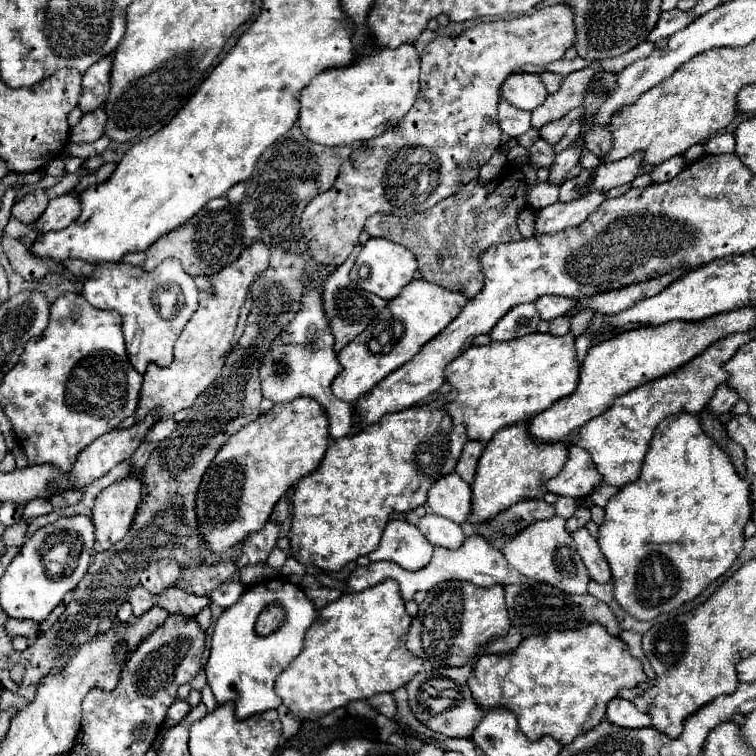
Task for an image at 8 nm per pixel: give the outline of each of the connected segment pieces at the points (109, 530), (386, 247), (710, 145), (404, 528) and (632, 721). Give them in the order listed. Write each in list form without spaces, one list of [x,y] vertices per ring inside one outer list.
[[[126,476],[104,488],[92,508],[92,520],[96,526],[96,542],[102,550],[122,540],[130,528],[136,506],[140,500],[140,480]]]
[[[370,238],[362,246],[360,256],[356,258],[356,264],[350,272],[350,278],[360,288],[364,288],[372,294],[378,294],[384,300],[392,300],[402,292],[402,288],[406,284],[410,284],[414,280],[414,272],[416,272],[416,260],[410,250],[406,250],[402,244],[396,244],[386,238]]]
[[[728,132],[716,134],[716,136],[712,136],[704,144],[704,150],[708,154],[728,154],[728,152],[734,152],[734,136],[728,134]]]
[[[390,520],[384,528],[380,546],[368,554],[372,562],[392,560],[406,570],[422,570],[432,558],[434,546],[422,532],[406,520]]]
[[[624,698],[610,700],[608,710],[606,710],[606,718],[612,724],[618,724],[624,728],[644,728],[650,724],[650,716],[640,712],[638,708],[634,708],[634,704]]]

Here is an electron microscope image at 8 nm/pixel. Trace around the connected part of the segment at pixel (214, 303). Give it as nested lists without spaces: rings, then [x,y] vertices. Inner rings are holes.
[[[254,240],[242,250],[236,262],[210,276],[212,288],[208,292],[200,292],[200,306],[176,340],[172,364],[166,368],[150,364],[144,372],[136,408],[136,422],[144,420],[150,412],[154,412],[158,420],[162,420],[174,416],[182,408],[190,408],[194,400],[218,378],[224,366],[224,358],[244,332],[253,302],[251,286],[260,272],[268,268],[268,260],[270,248],[260,240]]]

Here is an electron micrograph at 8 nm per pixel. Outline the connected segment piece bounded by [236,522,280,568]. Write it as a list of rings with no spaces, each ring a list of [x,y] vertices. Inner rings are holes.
[[[266,522],[258,532],[252,532],[242,544],[242,556],[236,560],[238,568],[242,568],[246,564],[266,562],[268,554],[276,546],[278,532],[280,532],[280,524],[278,522]]]

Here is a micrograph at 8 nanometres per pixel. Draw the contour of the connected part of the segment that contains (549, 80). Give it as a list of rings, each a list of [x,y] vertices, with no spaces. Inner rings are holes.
[[[544,72],[544,74],[540,74],[540,78],[542,78],[542,82],[544,82],[544,86],[546,86],[546,90],[548,90],[550,94],[552,94],[552,92],[556,92],[556,90],[560,88],[562,76],[552,74],[552,72]]]

